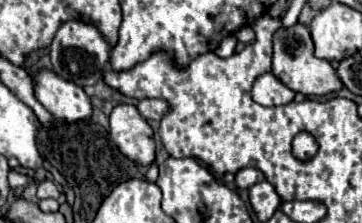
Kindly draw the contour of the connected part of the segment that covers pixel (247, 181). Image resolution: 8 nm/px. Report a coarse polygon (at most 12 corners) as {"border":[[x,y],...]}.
{"border":[[242,168],[236,172],[236,186],[250,188],[264,180],[256,168]]}

